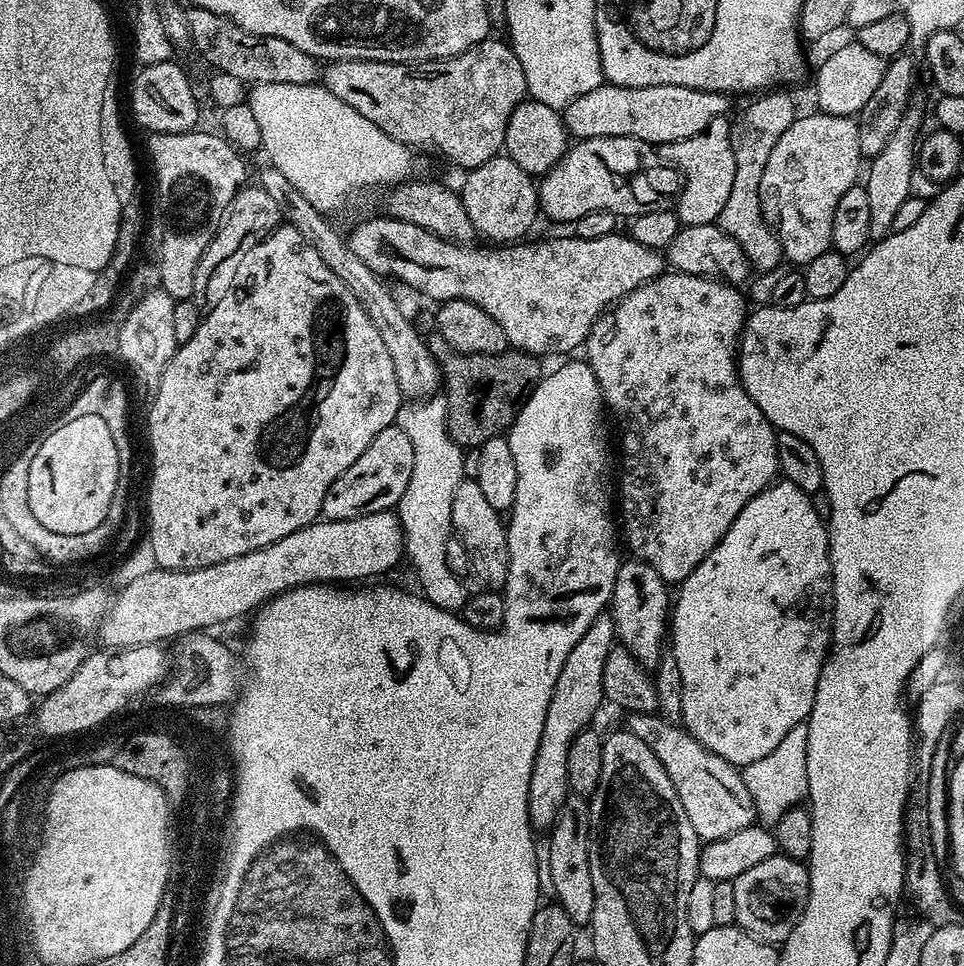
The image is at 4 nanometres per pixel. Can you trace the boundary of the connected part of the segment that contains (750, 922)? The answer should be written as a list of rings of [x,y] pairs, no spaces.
[[[777,854],[758,862],[732,881],[734,886],[734,914],[736,924],[745,932],[773,946],[783,945],[789,934],[798,926],[808,905],[810,878],[808,869],[801,861]]]

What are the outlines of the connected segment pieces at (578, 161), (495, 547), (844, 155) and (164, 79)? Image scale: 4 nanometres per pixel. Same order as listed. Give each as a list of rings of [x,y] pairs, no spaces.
[[[603,136],[573,143],[539,181],[540,212],[552,220],[575,222],[590,210],[610,210],[618,218],[635,218],[675,205],[682,176],[664,163],[659,151],[633,136]]]
[[[465,478],[458,486],[452,503],[452,531],[455,539],[466,546],[470,558],[470,576],[476,579],[481,589],[503,589],[508,577],[508,530],[501,513],[490,506],[490,501],[482,495],[482,486],[474,478]]]
[[[812,110],[809,116],[797,115],[796,121],[778,138],[774,151],[766,162],[766,174],[762,174],[762,189],[785,188],[785,208],[780,212],[778,235],[784,248],[784,260],[792,266],[809,264],[818,254],[832,248],[832,227],[834,226],[834,206],[842,199],[842,194],[857,183],[862,172],[862,155],[859,150],[857,121],[851,116],[835,116],[829,112]]]
[[[167,60],[157,64],[146,64],[132,80],[132,116],[145,128],[145,133],[182,134],[191,132],[200,120],[200,104],[188,76]]]

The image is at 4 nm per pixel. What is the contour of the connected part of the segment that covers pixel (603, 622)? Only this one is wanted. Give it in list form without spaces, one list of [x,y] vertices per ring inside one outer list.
[[[601,614],[590,626],[590,630],[586,630],[586,634],[578,638],[578,646],[570,650],[570,658],[566,658],[566,666],[562,666],[562,674],[558,674],[558,682],[546,710],[546,722],[542,726],[542,738],[538,742],[538,754],[534,758],[530,774],[528,819],[532,821],[533,829],[551,829],[562,810],[564,799],[570,795],[566,778],[566,758],[570,754],[570,742],[574,742],[577,734],[591,725],[588,723],[595,718],[600,704],[605,703],[602,666],[606,666],[606,656],[616,643],[615,622],[611,615]]]

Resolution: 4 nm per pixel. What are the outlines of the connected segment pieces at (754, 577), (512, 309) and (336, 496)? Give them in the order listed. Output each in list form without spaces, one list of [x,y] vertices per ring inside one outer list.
[[[780,478],[762,490],[734,518],[730,530],[698,562],[696,569],[680,581],[678,591],[675,593],[674,603],[670,608],[670,654],[678,662],[678,670],[682,673],[682,717],[683,727],[706,750],[718,754],[718,758],[726,758],[726,762],[743,766],[750,762],[758,762],[758,758],[766,758],[794,726],[805,723],[814,706],[814,694],[818,686],[820,671],[824,661],[828,659],[828,649],[832,642],[832,567],[830,566],[830,550],[828,549],[828,530],[826,521],[818,516],[812,505],[809,493],[798,490],[790,481]]]
[[[387,214],[379,215],[373,220],[362,221],[346,236],[350,250],[366,262],[370,270],[389,281],[401,280],[406,287],[429,296],[435,302],[465,300],[482,306],[482,310],[486,310],[486,314],[502,326],[502,334],[506,334],[513,349],[541,358],[572,352],[579,344],[581,347],[598,317],[623,296],[661,275],[666,268],[665,257],[657,249],[634,242],[630,234],[613,234],[606,238],[582,238],[569,234],[557,240],[540,240],[537,244],[516,242],[511,246],[471,248],[473,245],[468,242],[438,238],[430,230],[422,230],[422,226],[414,226],[414,222],[395,220]]]
[[[395,426],[382,430],[382,434],[378,434],[378,438],[374,438],[374,442],[370,442],[370,446],[366,446],[366,450],[362,450],[362,454],[354,461],[354,466],[350,466],[350,470],[338,474],[338,478],[334,478],[330,490],[326,490],[326,498],[322,502],[323,519],[362,518],[362,514],[374,514],[395,509],[402,494],[406,494],[406,486],[410,486],[410,473],[413,470],[414,442],[410,442],[408,435]]]

